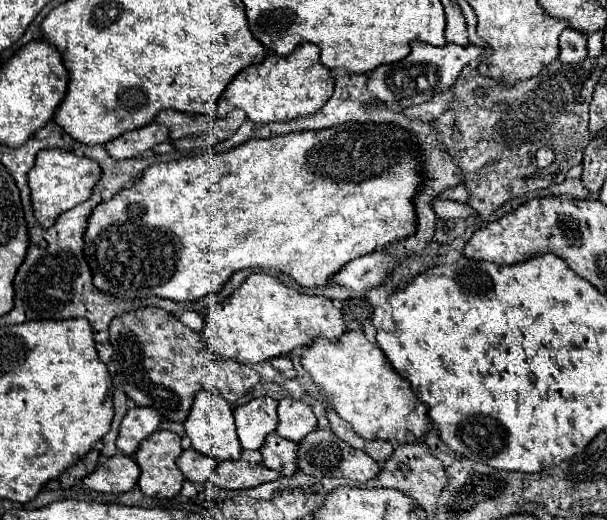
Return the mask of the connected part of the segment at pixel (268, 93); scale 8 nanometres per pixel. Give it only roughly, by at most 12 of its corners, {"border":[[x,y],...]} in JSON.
{"border":[[304,42],[242,68],[217,103],[256,124],[318,112],[334,92]]}

